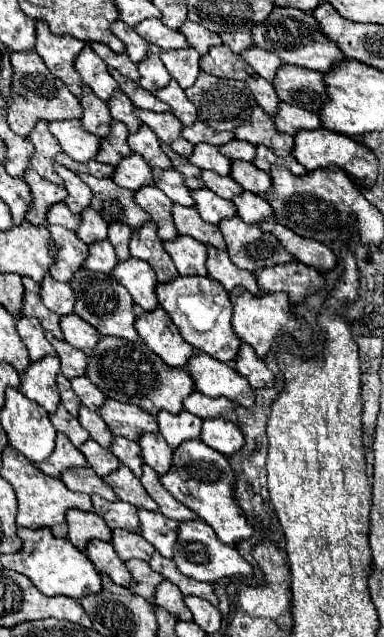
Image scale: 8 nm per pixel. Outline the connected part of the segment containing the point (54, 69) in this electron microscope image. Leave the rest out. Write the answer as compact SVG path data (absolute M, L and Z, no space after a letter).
M37 20L37 42L35 52L43 58L49 72L57 76L77 98L81 98L81 78L73 66L75 56L81 52L85 42L73 40L73 36L57 36L49 30L45 20Z

